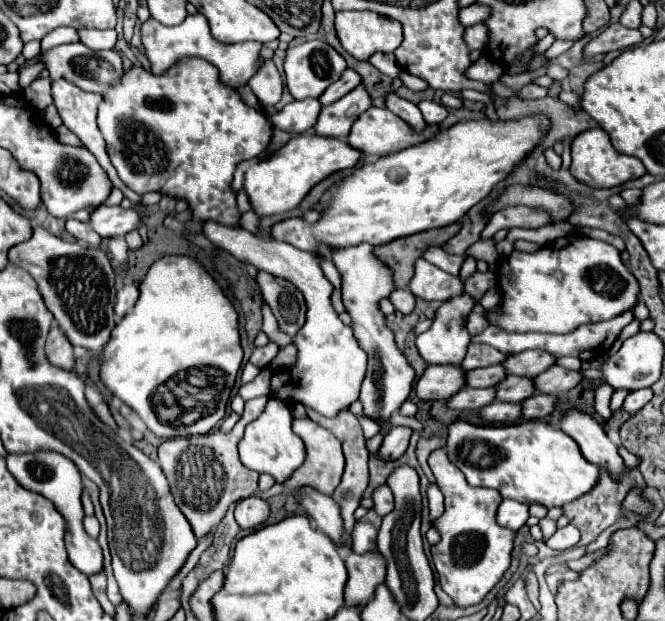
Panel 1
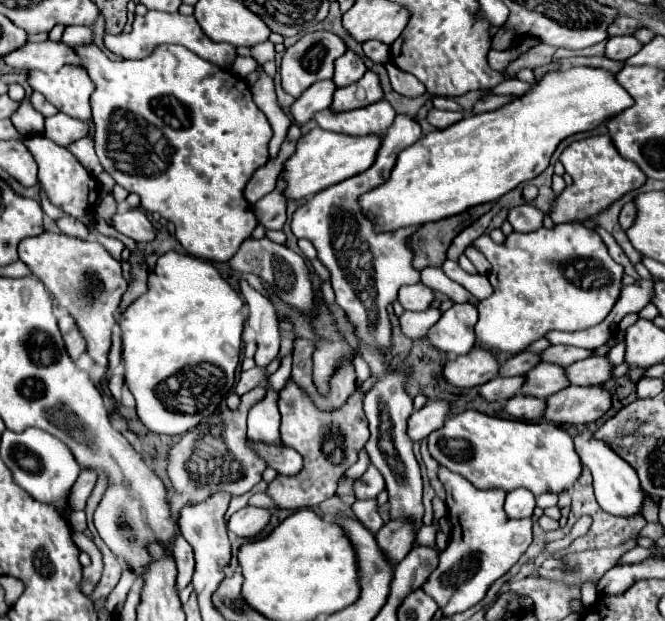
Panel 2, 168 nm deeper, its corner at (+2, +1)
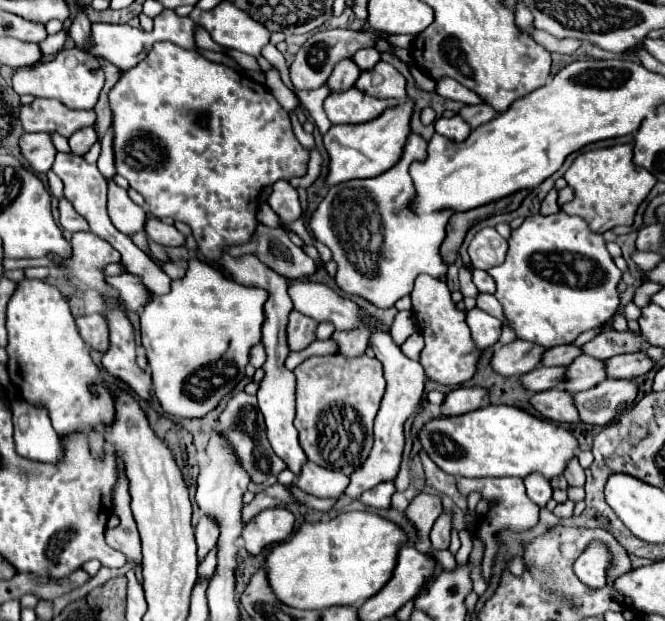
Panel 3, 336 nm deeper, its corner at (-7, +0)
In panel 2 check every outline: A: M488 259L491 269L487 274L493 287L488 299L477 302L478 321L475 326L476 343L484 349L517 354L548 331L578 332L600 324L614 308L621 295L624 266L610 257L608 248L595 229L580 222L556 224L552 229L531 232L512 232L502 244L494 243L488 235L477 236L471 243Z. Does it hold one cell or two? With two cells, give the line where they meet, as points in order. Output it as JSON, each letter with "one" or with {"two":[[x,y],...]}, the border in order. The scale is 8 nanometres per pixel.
{"A":"one"}

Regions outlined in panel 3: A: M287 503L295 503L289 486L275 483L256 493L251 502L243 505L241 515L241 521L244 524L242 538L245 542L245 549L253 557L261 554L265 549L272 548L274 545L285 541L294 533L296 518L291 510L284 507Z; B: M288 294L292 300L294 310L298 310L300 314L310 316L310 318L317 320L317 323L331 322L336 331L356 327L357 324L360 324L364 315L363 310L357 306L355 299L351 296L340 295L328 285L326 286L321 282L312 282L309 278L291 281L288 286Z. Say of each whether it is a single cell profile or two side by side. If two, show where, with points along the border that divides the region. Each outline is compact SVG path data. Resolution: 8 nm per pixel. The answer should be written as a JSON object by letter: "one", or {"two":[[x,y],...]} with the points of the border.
{"A":{"two":[[283,506],[280,504],[275,507],[265,507],[244,525]]},"B":"one"}

